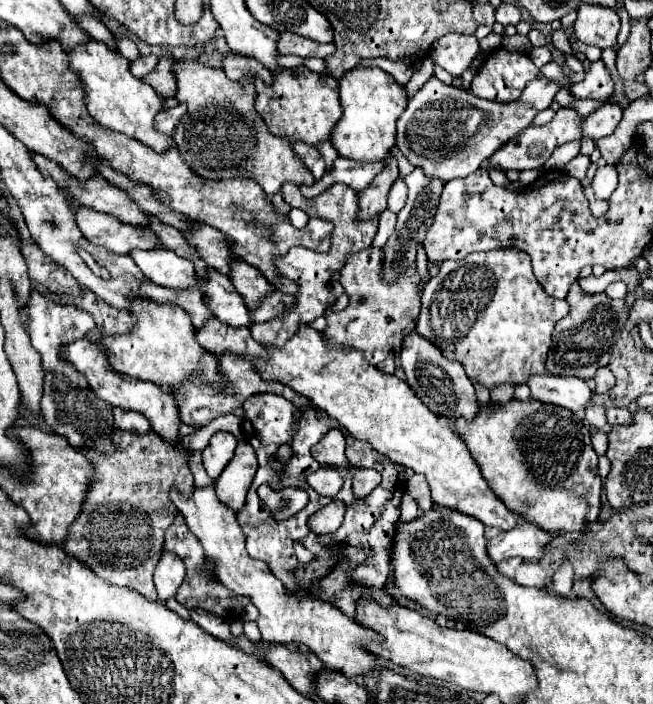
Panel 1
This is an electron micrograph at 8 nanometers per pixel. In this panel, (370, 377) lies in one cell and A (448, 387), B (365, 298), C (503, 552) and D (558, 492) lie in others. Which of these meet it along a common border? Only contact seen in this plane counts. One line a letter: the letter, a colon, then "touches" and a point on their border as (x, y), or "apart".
A: touches (424, 403)
B: touches (346, 350)
C: touches (508, 530)
D: touches (480, 470)

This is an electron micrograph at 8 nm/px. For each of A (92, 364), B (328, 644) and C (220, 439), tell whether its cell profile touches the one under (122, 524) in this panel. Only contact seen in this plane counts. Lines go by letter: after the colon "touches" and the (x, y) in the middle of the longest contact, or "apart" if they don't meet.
A: touches (165, 438)
B: touches (172, 502)
C: touches (217, 432)

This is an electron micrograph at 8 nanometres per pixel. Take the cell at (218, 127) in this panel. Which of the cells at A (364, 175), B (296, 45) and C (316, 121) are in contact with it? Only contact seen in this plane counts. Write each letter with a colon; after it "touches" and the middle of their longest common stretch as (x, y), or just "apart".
A: touches (307, 184)
B: apart
C: touches (264, 121)

